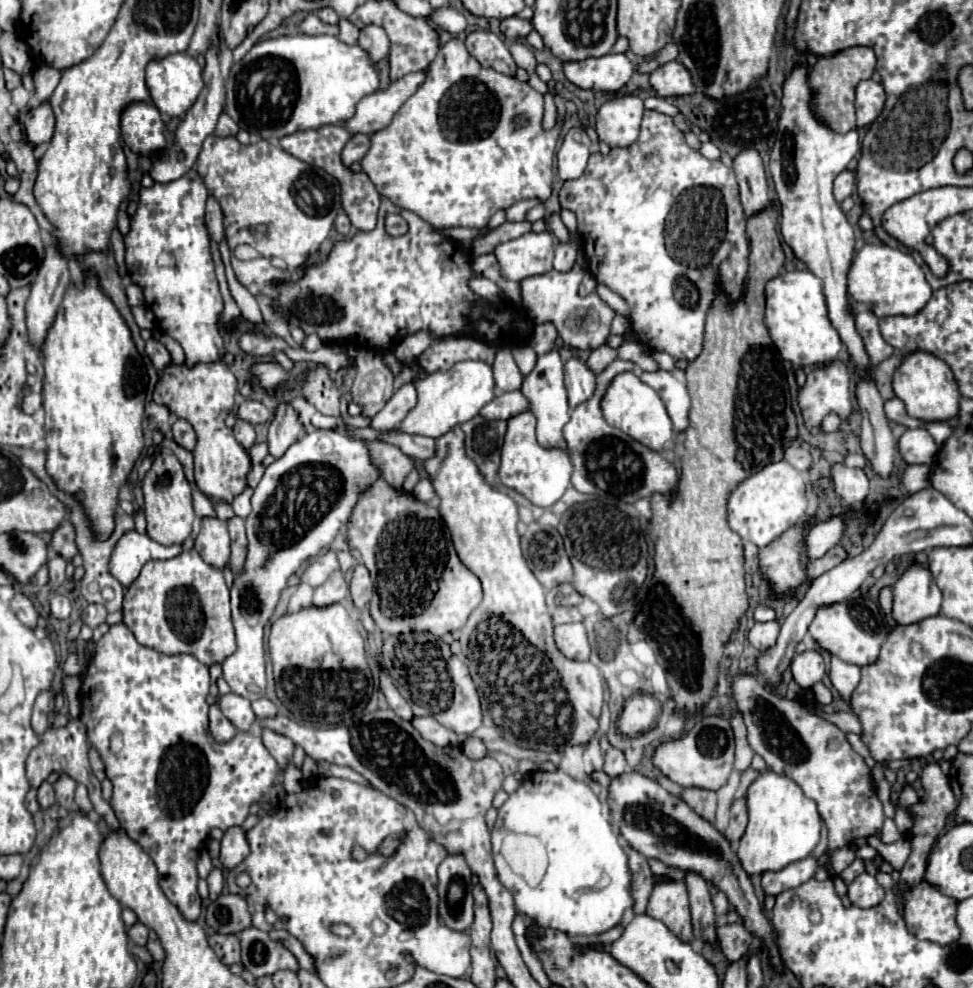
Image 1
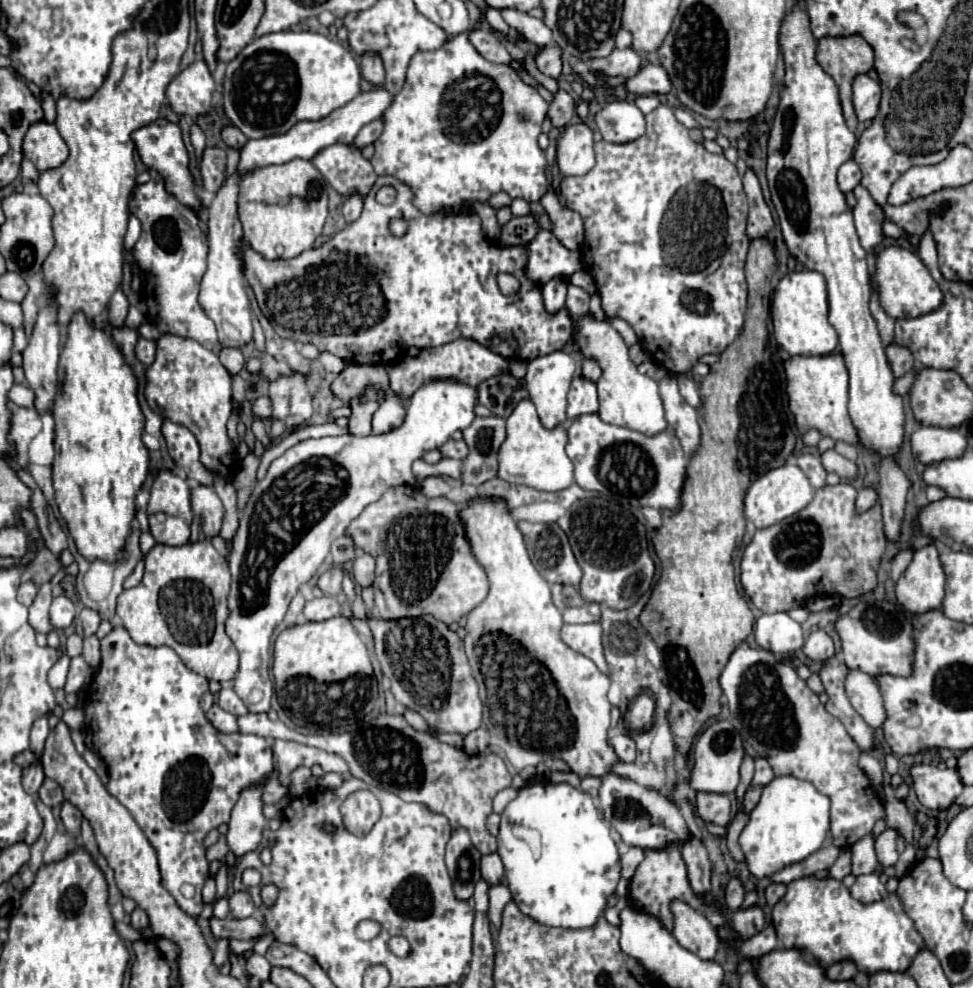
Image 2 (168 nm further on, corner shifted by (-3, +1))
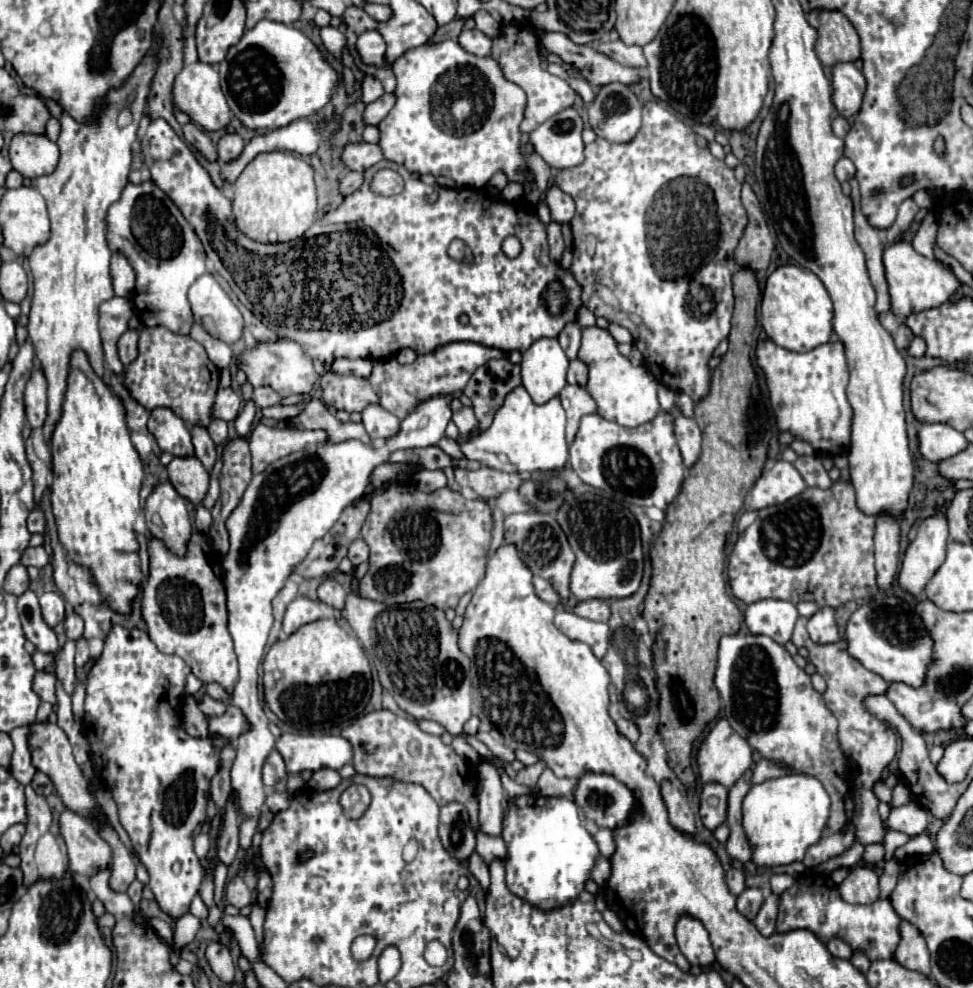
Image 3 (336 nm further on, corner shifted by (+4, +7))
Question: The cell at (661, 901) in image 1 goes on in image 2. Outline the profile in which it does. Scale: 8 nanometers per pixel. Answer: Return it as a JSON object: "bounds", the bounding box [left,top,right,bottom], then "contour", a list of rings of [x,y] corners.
{"bounds":[673,901,719,961],"contour":[[[683,901],[673,903],[675,913],[675,925],[673,925],[673,937],[683,945],[687,951],[695,953],[697,957],[711,961],[719,947],[717,931],[711,927],[705,915],[699,915],[699,911],[691,909]]]}

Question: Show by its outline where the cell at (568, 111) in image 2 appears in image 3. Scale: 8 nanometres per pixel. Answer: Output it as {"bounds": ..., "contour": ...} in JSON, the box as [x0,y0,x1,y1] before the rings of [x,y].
{"bounds":[492,21,574,133],"contour":[[[512,21],[510,25],[506,25],[502,29],[500,39],[494,39],[492,45],[492,57],[500,63],[504,77],[516,85],[520,85],[526,91],[528,97],[528,105],[526,105],[526,115],[524,115],[524,123],[520,125],[520,129],[524,133],[534,131],[536,127],[540,127],[546,119],[550,119],[552,115],[572,107],[574,103],[574,89],[560,77],[550,75],[548,71],[542,71],[542,63],[540,63],[540,53],[538,53],[538,39],[534,39],[534,33],[530,27],[518,25],[518,21]]]}

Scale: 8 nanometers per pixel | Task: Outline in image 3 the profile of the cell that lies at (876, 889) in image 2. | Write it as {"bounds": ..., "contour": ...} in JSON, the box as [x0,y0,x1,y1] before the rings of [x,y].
{"bounds":[838,865,878,903],"contour":[[[858,865],[838,885],[840,895],[848,903],[872,903],[878,899],[878,875],[864,865]]]}

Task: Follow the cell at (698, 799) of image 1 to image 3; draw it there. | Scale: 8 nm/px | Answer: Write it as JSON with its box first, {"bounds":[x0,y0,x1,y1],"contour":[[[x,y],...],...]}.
{"bounds":[700,783,728,831],"contour":[[[706,783],[700,793],[700,817],[706,829],[714,831],[726,821],[726,797],[728,789],[720,783]]]}

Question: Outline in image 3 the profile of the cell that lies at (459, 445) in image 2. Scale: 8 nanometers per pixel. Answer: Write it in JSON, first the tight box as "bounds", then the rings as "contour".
{"bounds":[458,387,568,473],"contour":[[[518,387],[508,395],[504,405],[494,417],[494,423],[468,439],[458,439],[466,459],[480,461],[502,473],[534,473],[534,471],[562,471],[568,465],[568,443],[564,437],[566,415],[556,399],[544,405],[534,405],[528,391]]]}

